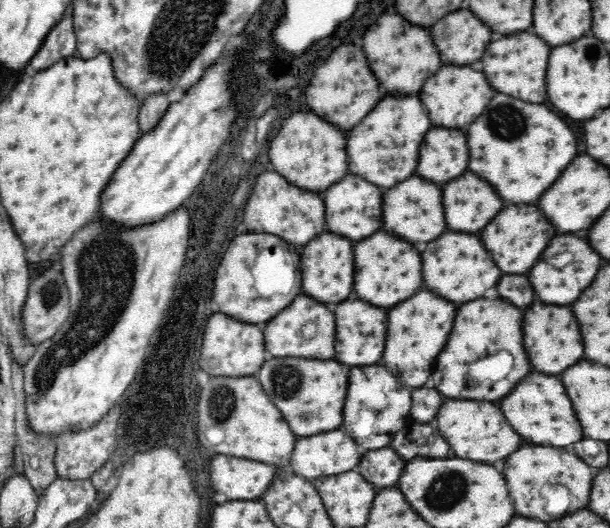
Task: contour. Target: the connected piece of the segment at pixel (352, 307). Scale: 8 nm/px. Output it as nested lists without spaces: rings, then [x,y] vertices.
[[[355,296],[339,304],[335,316],[337,316],[337,342],[335,342],[337,358],[349,366],[377,364],[383,356],[387,342],[387,308],[373,306]]]

